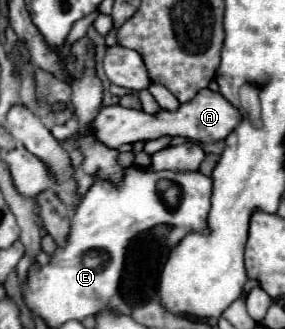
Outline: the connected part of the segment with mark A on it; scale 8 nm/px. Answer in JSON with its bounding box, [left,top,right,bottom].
[89,90,241,148]

